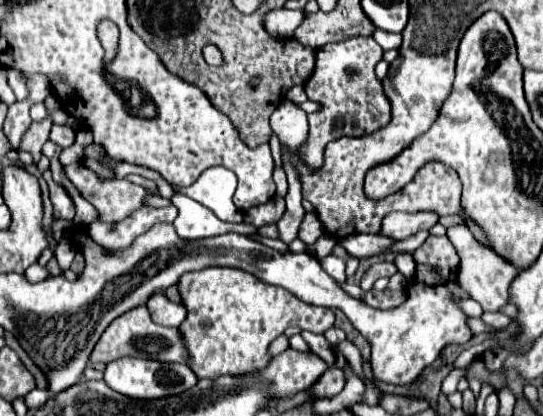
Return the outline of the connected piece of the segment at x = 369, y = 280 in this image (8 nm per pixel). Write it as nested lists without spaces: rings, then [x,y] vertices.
[[[375,263],[375,265],[371,265],[371,269],[365,273],[365,277],[361,281],[363,291],[369,291],[375,279],[385,277],[385,275],[393,275],[393,271],[395,271],[395,265],[391,265],[391,263]]]

